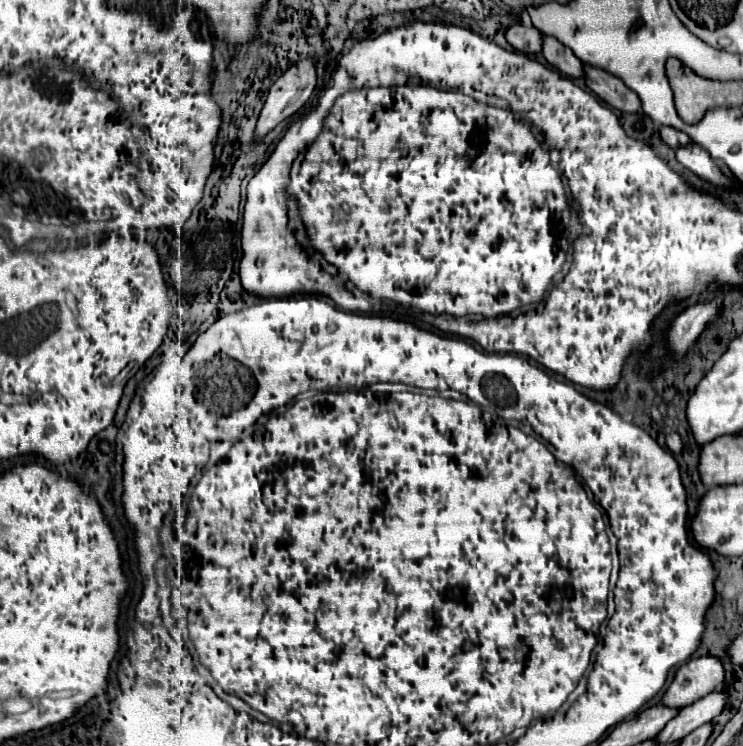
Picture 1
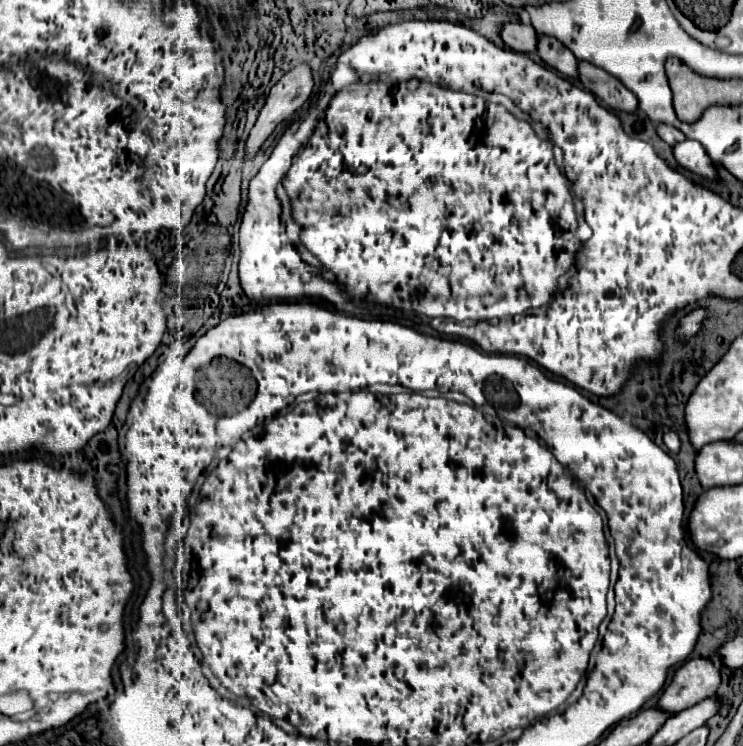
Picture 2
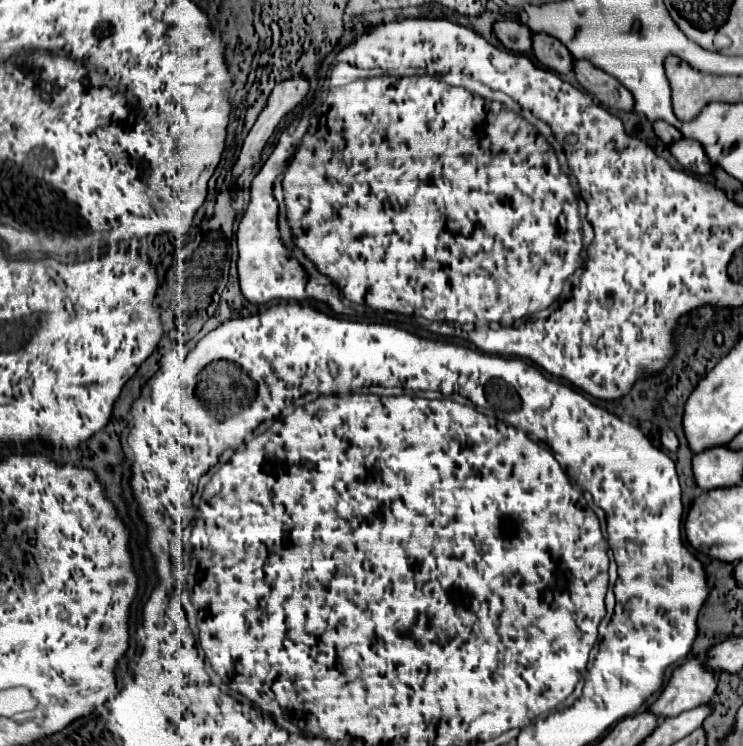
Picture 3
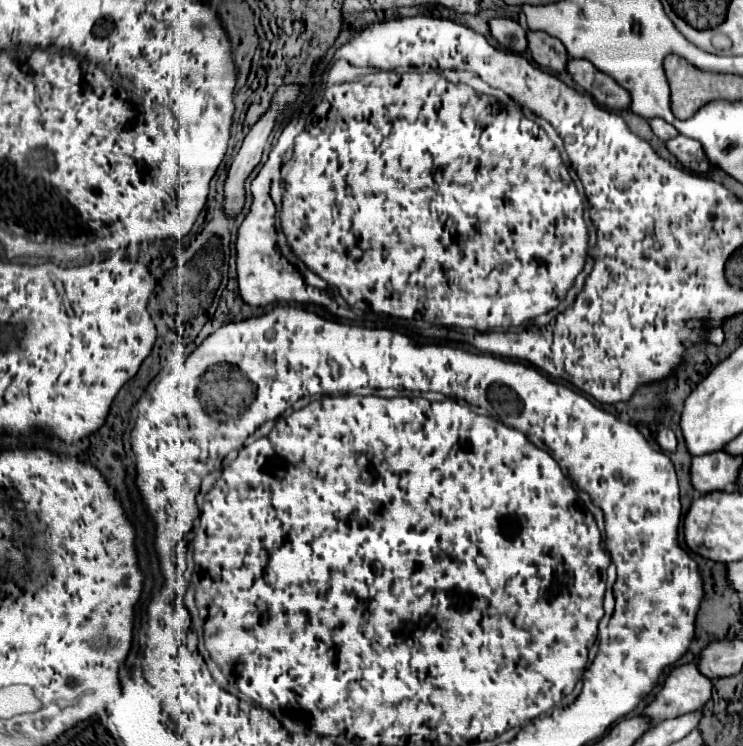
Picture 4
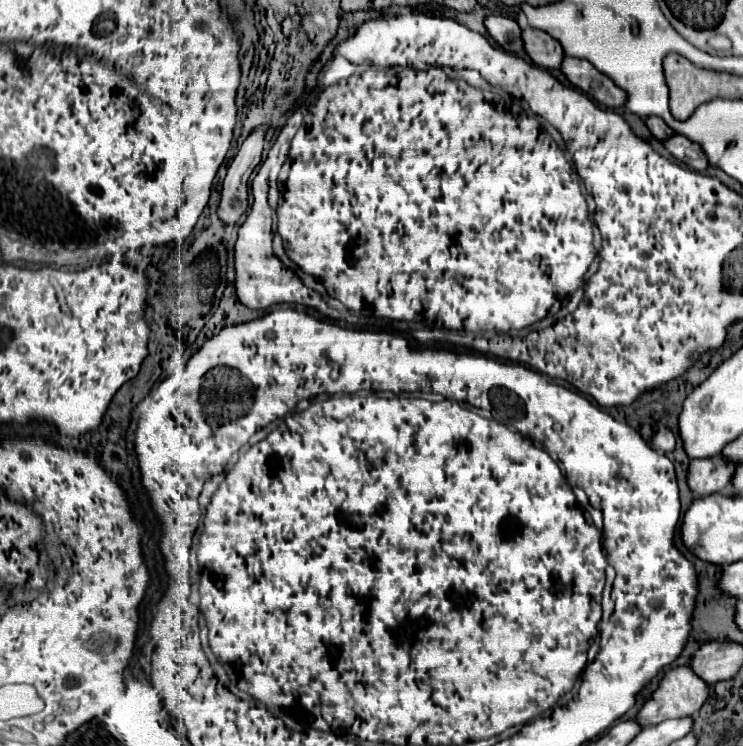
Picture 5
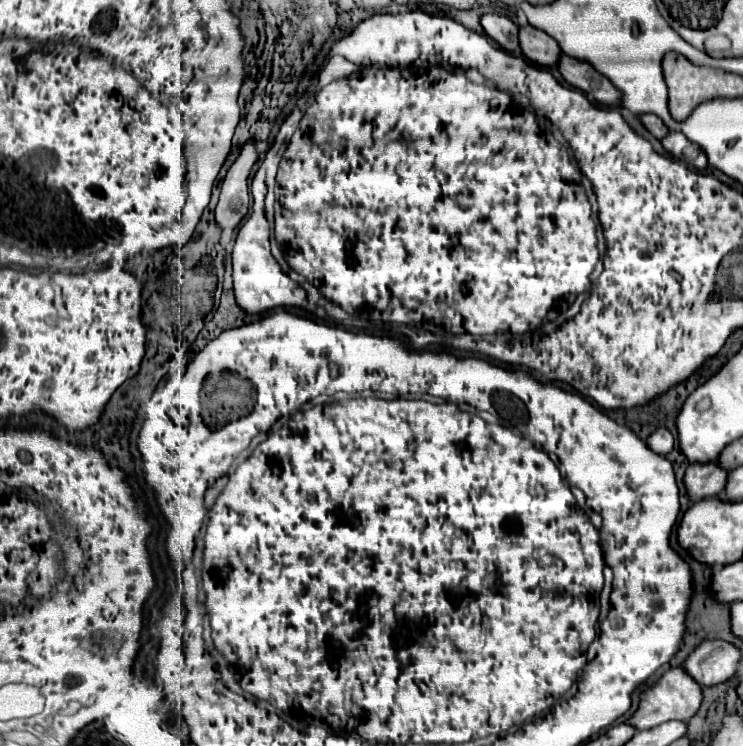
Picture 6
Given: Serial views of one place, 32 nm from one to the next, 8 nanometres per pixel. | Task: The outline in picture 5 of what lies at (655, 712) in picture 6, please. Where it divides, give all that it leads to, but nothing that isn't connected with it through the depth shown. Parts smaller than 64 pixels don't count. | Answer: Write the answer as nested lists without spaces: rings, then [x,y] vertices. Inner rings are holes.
[[[678,666],[678,668],[670,668],[664,678],[660,680],[658,688],[646,698],[646,702],[642,704],[642,708],[636,714],[636,722],[642,728],[660,724],[664,720],[670,718],[688,718],[688,716],[696,716],[698,710],[702,708],[704,700],[708,698],[708,684],[704,684],[688,666]]]

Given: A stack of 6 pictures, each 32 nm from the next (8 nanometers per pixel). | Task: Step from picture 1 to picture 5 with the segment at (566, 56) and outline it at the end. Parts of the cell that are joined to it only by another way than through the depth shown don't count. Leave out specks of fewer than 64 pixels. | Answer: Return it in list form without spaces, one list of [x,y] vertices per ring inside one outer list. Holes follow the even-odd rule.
[[[524,28],[522,30],[522,40],[524,40],[524,50],[532,58],[534,64],[550,70],[560,68],[560,60],[564,58],[564,52],[560,48],[560,42],[548,36],[542,30],[536,28]]]

